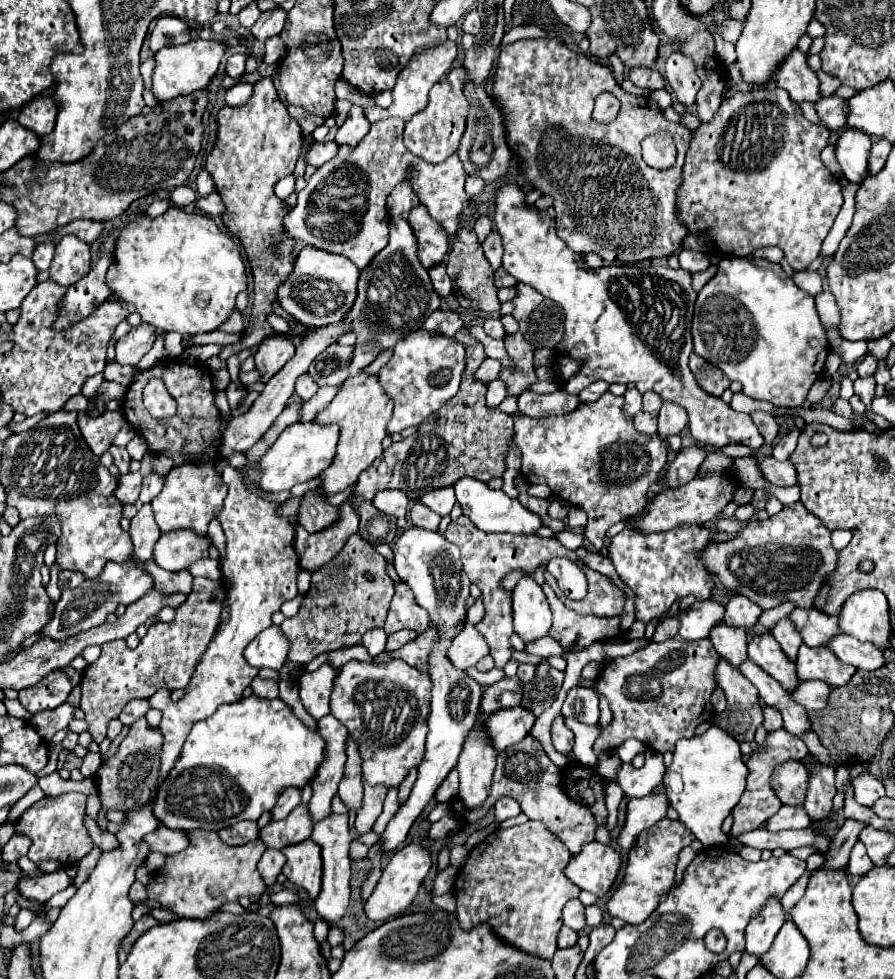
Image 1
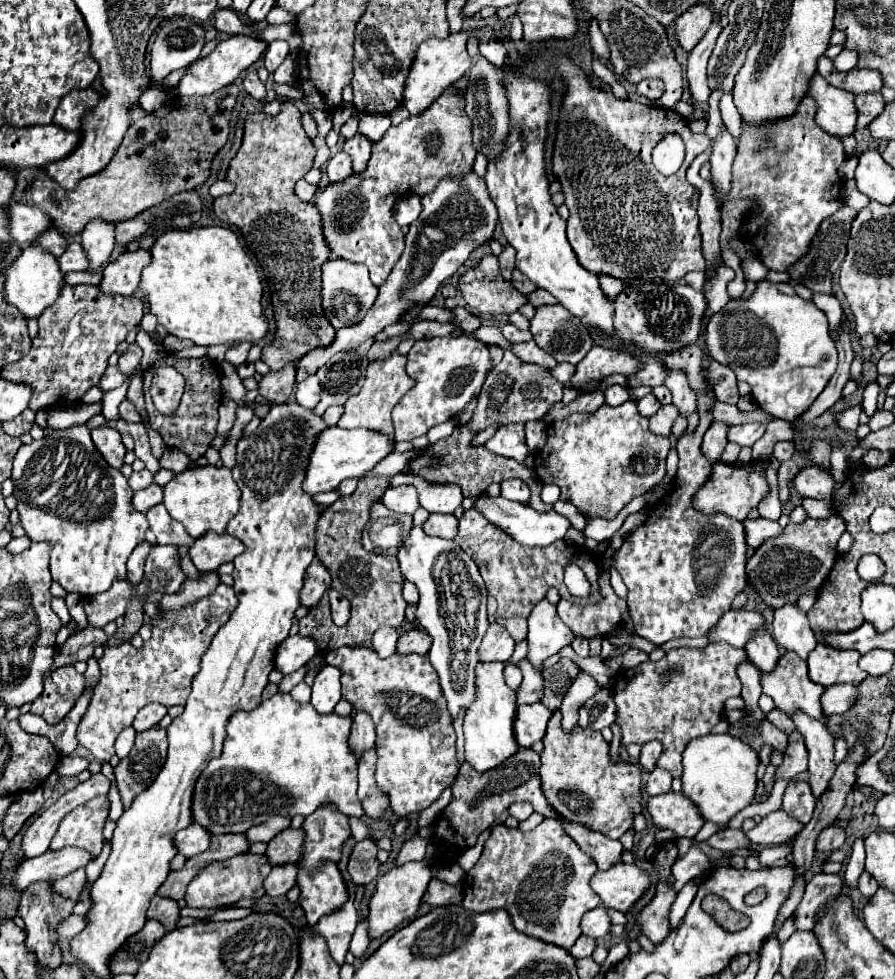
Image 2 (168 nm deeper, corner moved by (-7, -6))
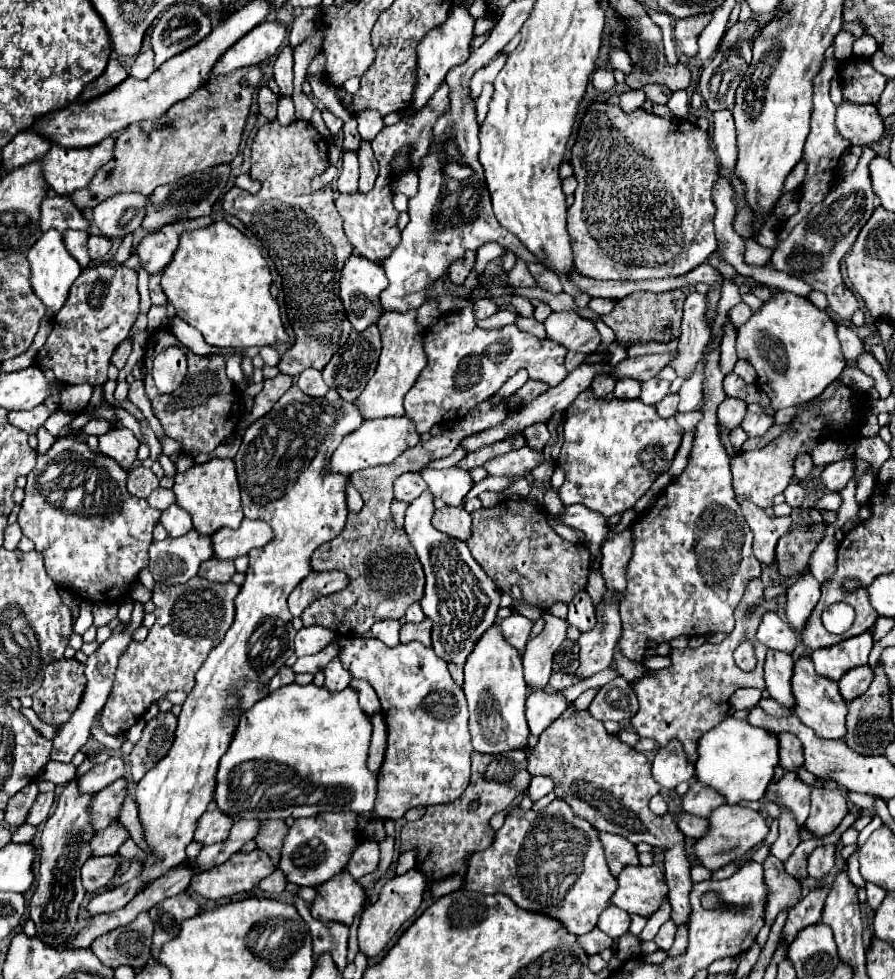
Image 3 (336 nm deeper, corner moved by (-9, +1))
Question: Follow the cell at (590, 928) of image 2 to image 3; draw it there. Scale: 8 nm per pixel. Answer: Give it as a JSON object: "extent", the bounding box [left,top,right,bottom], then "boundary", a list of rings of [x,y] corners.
{"extent":[598,906,630,938],"boundary":[[[610,906],[606,908],[606,912],[600,914],[600,920],[598,920],[598,928],[602,932],[606,932],[610,938],[620,938],[622,934],[628,932],[628,926],[630,926],[630,914],[626,914],[624,910],[618,910],[616,906]]]}

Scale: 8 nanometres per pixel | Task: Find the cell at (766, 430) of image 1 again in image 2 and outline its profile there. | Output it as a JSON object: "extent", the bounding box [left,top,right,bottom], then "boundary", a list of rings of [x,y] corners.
{"extent":[772,441,794,461],"boundary":[[[778,441],[778,443],[774,445],[774,451],[772,451],[772,455],[774,455],[778,461],[790,459],[792,453],[794,453],[794,443],[792,443],[792,441]]]}

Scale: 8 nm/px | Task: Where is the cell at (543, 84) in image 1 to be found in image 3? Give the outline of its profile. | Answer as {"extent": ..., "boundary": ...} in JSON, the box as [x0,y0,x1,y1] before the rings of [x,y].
{"extent":[568,102,720,280],"boundary":[[[594,102],[588,112],[584,114],[582,126],[578,130],[576,144],[572,148],[570,162],[574,166],[574,176],[578,178],[578,188],[574,192],[574,204],[568,208],[568,234],[574,252],[574,270],[586,278],[594,280],[648,280],[648,278],[668,278],[668,276],[682,276],[696,266],[704,264],[708,256],[716,250],[716,234],[714,234],[714,182],[718,180],[720,166],[714,150],[708,144],[708,132],[702,132],[698,126],[690,124],[682,118],[660,118],[648,114],[644,110],[636,110],[632,114],[622,112],[620,106],[612,106],[606,102]]]}

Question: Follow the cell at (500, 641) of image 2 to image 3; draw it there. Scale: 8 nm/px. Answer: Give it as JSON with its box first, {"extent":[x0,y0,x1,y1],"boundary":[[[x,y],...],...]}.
{"extent":[500,614,534,650],"boundary":[[[512,614],[510,618],[500,620],[500,628],[504,632],[504,638],[518,650],[522,650],[524,644],[528,642],[532,626],[534,626],[534,622],[530,618],[520,616],[520,614]]]}

